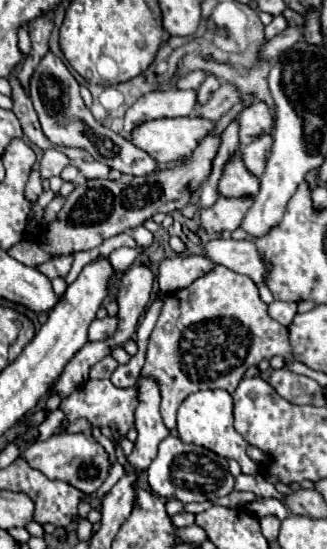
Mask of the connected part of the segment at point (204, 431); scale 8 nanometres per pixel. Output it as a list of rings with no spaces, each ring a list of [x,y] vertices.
[[[219,388],[195,392],[193,396],[189,396],[189,400],[185,400],[185,404],[181,404],[181,408],[177,412],[177,430],[179,430],[181,440],[185,440],[187,444],[205,446],[223,458],[237,460],[241,464],[243,474],[257,474],[257,464],[247,456],[247,452],[245,452],[247,444],[245,444],[243,436],[235,430],[233,422],[235,422],[233,398],[229,392],[219,390]]]

